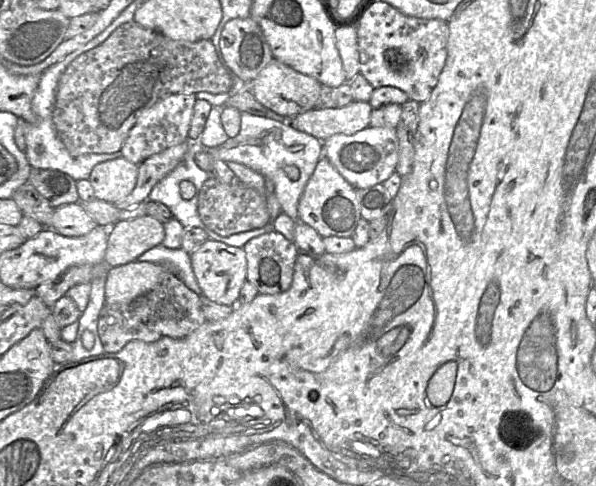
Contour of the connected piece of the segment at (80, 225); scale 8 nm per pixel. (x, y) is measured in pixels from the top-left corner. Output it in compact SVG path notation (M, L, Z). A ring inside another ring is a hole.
M81 202L64 204L54 210L50 229L66 237L79 237L97 226Z

